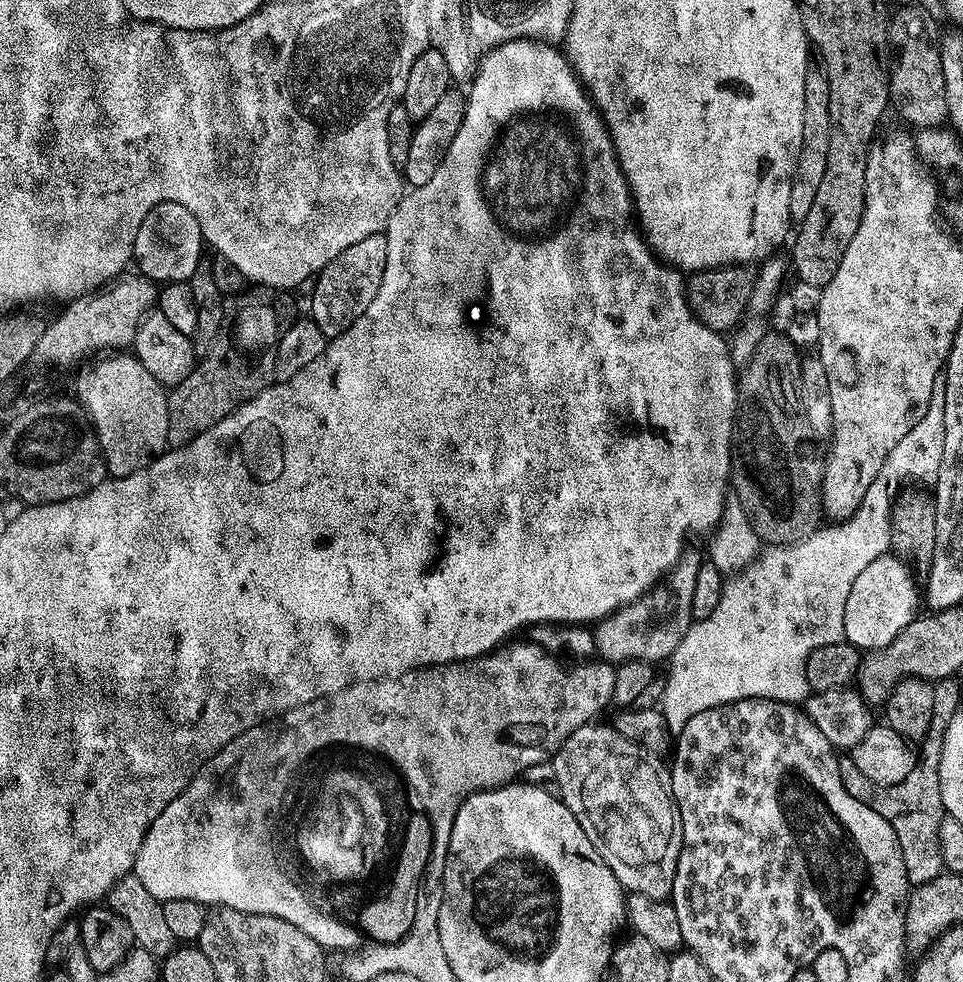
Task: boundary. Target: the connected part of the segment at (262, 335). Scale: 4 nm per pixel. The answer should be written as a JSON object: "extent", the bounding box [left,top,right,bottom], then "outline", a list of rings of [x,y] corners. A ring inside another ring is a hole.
{"extent":[168,286,292,446],"outline":[[[252,286],[241,290],[224,305],[223,327],[215,340],[211,341],[208,357],[201,359],[190,375],[182,383],[171,389],[168,398],[168,442],[172,446],[183,446],[198,434],[210,430],[222,418],[231,416],[240,404],[253,400],[260,392],[268,389],[276,376],[276,347],[280,345],[280,335],[290,323],[292,300],[287,291],[278,288]]]}

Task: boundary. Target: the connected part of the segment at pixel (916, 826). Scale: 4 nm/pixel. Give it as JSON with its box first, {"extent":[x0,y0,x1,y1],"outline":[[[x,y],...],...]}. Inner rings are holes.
{"extent":[845,732,943,885],"outline":[[[932,732],[932,740],[928,748],[919,747],[911,772],[902,783],[887,785],[880,790],[876,798],[870,787],[870,781],[863,773],[851,773],[845,779],[850,795],[858,797],[865,802],[871,801],[876,812],[882,814],[898,838],[903,854],[904,869],[907,872],[907,881],[911,885],[925,884],[934,877],[941,875],[943,864],[940,858],[940,845],[936,843],[937,827],[940,825],[943,804],[940,796],[940,780],[938,780],[938,766],[940,766],[940,750],[943,736],[936,736]]]}

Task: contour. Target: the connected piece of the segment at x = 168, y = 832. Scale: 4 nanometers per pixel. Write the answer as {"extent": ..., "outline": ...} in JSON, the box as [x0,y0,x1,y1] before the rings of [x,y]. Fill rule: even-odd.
{"extent":[134,643,600,916],"outline":[[[505,643],[503,646],[479,657],[475,661],[476,672],[448,672],[452,670],[441,670],[439,667],[413,668],[410,672],[403,672],[397,676],[383,676],[381,680],[367,680],[346,686],[338,690],[335,696],[319,696],[316,700],[306,702],[294,710],[290,710],[285,716],[279,717],[275,722],[265,723],[246,730],[238,738],[234,738],[231,744],[227,744],[220,752],[216,752],[199,768],[192,781],[189,782],[179,794],[167,804],[154,818],[154,822],[146,830],[142,838],[142,846],[136,855],[136,867],[134,875],[150,890],[155,900],[161,902],[170,898],[194,898],[194,902],[202,902],[205,906],[219,906],[222,908],[233,908],[239,912],[250,914],[266,914],[272,916],[276,912],[274,906],[276,900],[276,868],[272,868],[272,852],[268,852],[268,812],[272,812],[272,804],[276,804],[276,796],[280,796],[280,788],[284,788],[284,780],[288,780],[288,772],[292,772],[292,764],[297,764],[301,758],[323,748],[325,741],[331,741],[335,746],[352,745],[361,747],[364,744],[372,744],[372,748],[380,748],[380,755],[384,758],[391,756],[392,765],[401,777],[406,778],[406,788],[409,793],[416,795],[419,807],[426,818],[429,819],[433,830],[432,858],[443,860],[448,856],[448,843],[450,842],[450,830],[454,818],[460,809],[460,802],[473,792],[483,792],[490,788],[498,788],[509,782],[515,781],[523,773],[526,766],[531,764],[543,764],[552,756],[554,749],[563,743],[569,734],[578,730],[584,724],[595,721],[596,711],[600,708],[600,680],[596,677],[596,668],[592,662],[580,662],[577,668],[563,668],[552,656],[544,656],[544,648],[540,644],[512,644]]]}

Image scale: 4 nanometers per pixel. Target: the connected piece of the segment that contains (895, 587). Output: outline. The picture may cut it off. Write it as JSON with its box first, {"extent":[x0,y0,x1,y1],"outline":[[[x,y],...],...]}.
{"extent":[843,554,916,650],"outline":[[[885,554],[870,562],[850,589],[844,603],[843,639],[861,650],[879,650],[892,643],[897,636],[913,623],[916,612],[916,584],[908,568],[893,554]]]}

